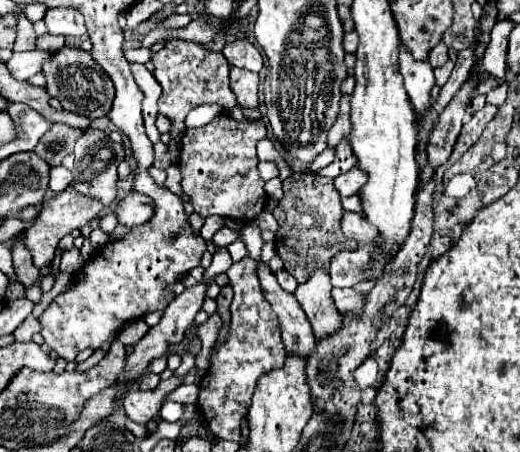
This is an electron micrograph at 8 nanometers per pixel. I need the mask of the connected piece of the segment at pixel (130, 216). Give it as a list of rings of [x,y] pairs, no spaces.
[[[129,192],[113,210],[113,214],[117,216],[117,222],[121,226],[139,226],[145,224],[145,220],[149,220],[149,216],[153,216],[153,204],[145,194],[139,192]]]

